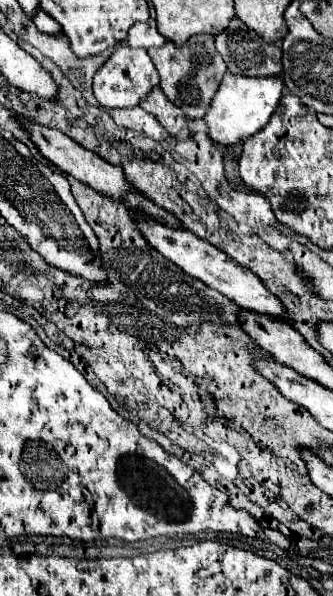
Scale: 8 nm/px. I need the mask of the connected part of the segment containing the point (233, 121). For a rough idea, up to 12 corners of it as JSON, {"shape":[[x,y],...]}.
{"shape":[[226,74],[206,112],[228,146],[262,130],[280,104],[280,76]]}

